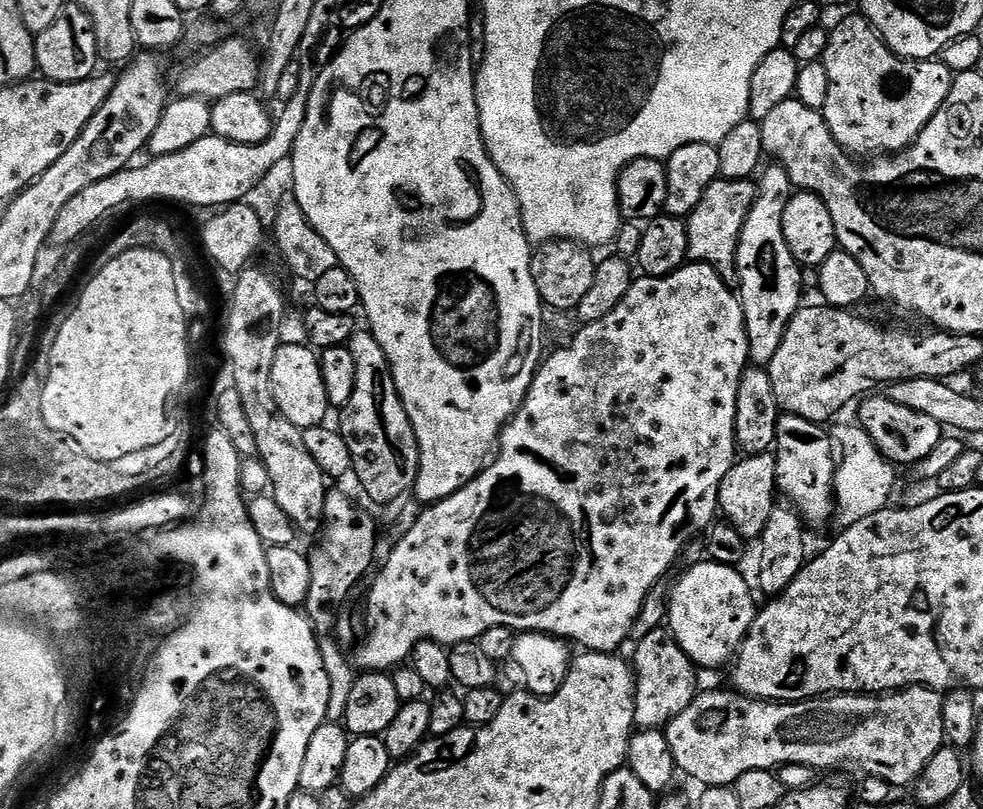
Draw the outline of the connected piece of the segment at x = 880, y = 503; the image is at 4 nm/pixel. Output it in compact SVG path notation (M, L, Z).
M840 424L836 429L831 429L830 439L838 457L834 481L834 520L835 523L840 523L841 529L845 529L854 526L854 522L862 522L862 518L870 518L870 514L878 514L883 508L889 507L891 500L888 499L896 484L897 469L859 426L847 428Z

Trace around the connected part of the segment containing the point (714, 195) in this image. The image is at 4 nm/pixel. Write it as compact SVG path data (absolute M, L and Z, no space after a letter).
M718 178L702 194L702 202L687 217L688 254L693 261L711 264L724 283L732 286L736 279L736 247L742 234L742 226L756 201L757 185L751 179L725 180Z

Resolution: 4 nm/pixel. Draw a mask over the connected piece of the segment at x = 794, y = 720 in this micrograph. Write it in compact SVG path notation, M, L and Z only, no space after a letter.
M909 686L887 694L833 694L795 702L765 702L741 696L735 690L727 691L701 691L666 729L677 769L697 785L732 786L750 770L779 770L797 764L813 770L861 768L864 776L877 776L893 786L912 786L934 754L946 744L945 697L927 686Z

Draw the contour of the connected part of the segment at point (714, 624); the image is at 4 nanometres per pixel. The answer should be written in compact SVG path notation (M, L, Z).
M709 559L692 565L689 572L681 574L676 585L671 585L666 627L697 669L720 668L735 657L750 626L756 621L758 603L739 567L715 564Z

